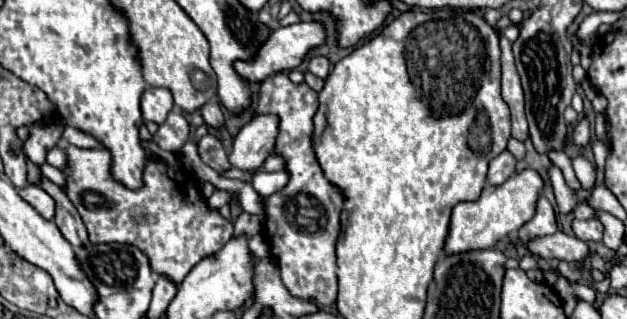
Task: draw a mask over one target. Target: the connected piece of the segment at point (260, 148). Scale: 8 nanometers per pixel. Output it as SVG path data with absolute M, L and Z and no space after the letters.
M275 115L253 117L235 137L229 161L239 169L257 169L267 159L275 147L275 133L279 131L279 121Z

